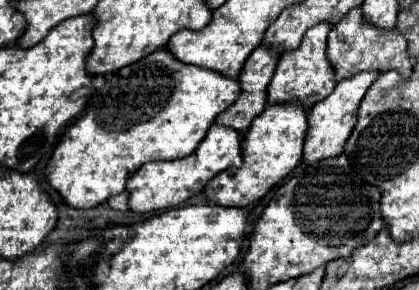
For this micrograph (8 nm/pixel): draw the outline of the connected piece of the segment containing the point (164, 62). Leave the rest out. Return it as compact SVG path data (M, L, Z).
M159 49L149 57L107 75L105 85L89 99L85 113L69 125L57 143L49 163L45 165L47 183L61 195L63 203L73 209L91 209L105 203L111 195L125 191L127 177L149 161L183 159L191 155L207 135L215 117L239 97L237 79L223 77L215 71L185 65L167 49Z

